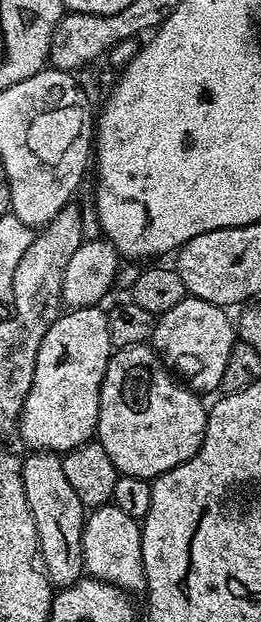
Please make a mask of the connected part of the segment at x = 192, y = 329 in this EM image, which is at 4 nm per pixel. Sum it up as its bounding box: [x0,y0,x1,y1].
[151,297,238,393]

